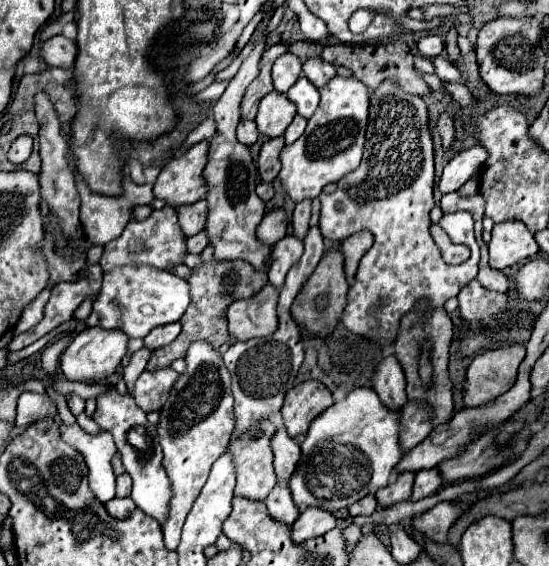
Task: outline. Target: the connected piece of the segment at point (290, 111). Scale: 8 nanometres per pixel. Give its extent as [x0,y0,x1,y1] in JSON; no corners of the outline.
[255,90,295,138]

